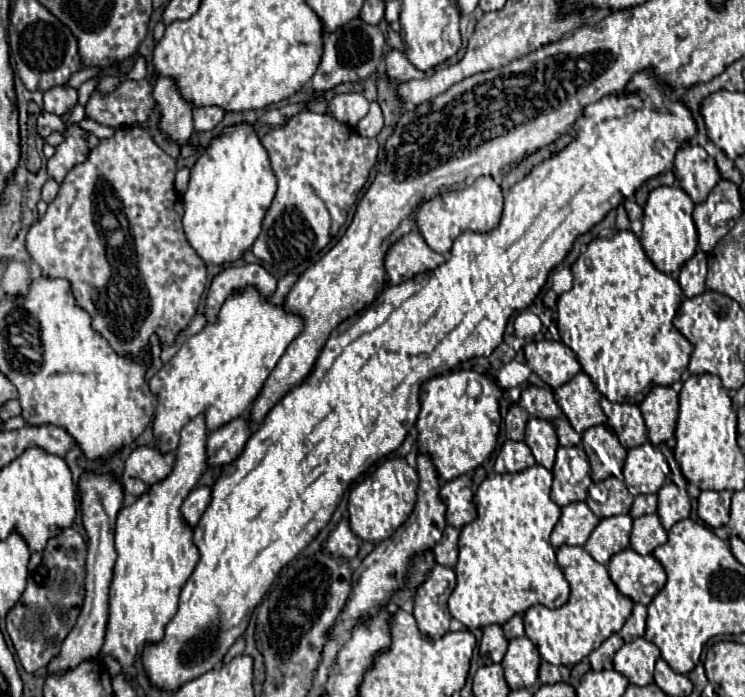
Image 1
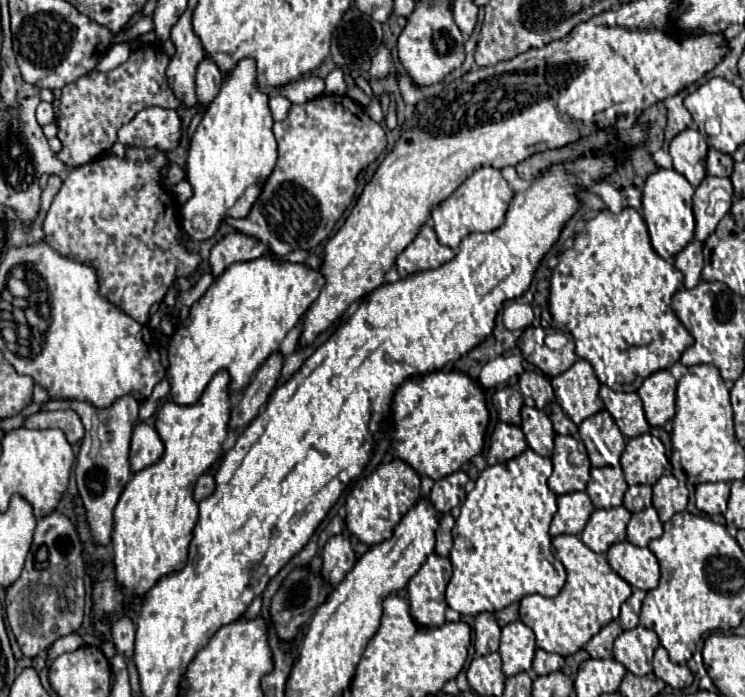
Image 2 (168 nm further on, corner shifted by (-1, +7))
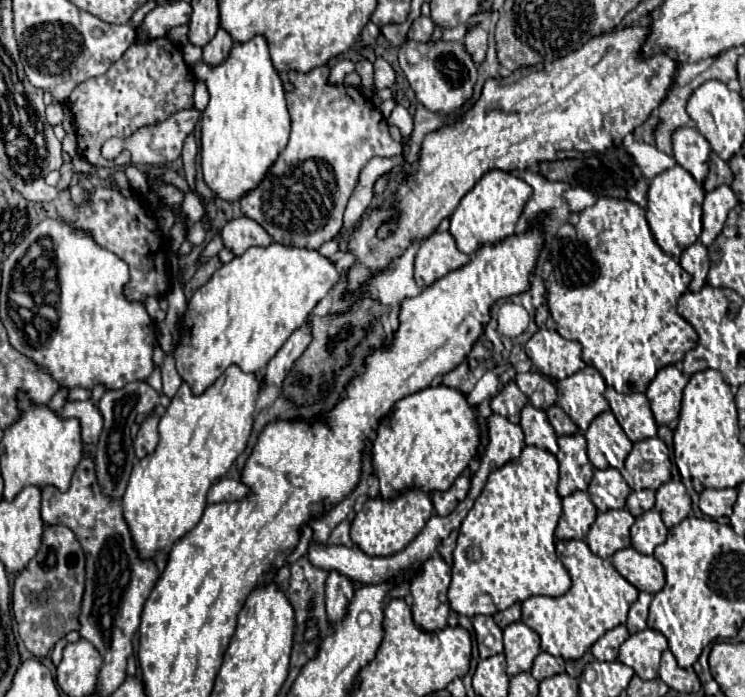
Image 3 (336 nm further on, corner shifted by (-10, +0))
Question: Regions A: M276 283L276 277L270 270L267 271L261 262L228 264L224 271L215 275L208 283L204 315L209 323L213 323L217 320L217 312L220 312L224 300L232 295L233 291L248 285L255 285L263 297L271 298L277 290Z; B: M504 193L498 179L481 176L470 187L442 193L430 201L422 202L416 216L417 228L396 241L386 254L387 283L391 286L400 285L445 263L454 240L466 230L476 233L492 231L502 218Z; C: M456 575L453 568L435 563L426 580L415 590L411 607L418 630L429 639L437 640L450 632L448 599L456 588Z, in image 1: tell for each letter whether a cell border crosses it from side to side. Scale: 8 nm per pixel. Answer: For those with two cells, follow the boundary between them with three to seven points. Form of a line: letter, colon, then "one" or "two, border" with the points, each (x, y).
A: one
B: two, border (417, 227), (425, 242), (434, 250), (446, 256)
C: one

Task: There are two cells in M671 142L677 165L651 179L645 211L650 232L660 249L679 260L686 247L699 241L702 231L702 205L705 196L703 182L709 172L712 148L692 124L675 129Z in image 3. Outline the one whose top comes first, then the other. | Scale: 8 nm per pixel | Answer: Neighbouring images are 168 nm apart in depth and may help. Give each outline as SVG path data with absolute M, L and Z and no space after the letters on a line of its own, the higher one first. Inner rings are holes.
M692 124L675 129L671 142L677 165L684 167L695 181L703 184L709 172L710 143Z
M674 165L651 179L647 193L646 221L650 226L652 237L664 253L679 260L686 247L699 241L702 231L704 186L695 181L684 167Z

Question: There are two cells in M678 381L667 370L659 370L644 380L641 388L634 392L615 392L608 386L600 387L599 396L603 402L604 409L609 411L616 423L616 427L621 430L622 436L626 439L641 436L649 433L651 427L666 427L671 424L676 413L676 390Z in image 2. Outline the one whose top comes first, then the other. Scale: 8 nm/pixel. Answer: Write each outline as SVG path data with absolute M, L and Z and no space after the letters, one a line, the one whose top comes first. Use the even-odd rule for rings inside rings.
M667 369L651 374L637 390L650 427L667 428L673 421L676 413L677 385L678 381Z
M608 386L600 387L599 396L604 409L609 411L626 439L649 433L651 427L645 416L641 397L634 392L615 392Z

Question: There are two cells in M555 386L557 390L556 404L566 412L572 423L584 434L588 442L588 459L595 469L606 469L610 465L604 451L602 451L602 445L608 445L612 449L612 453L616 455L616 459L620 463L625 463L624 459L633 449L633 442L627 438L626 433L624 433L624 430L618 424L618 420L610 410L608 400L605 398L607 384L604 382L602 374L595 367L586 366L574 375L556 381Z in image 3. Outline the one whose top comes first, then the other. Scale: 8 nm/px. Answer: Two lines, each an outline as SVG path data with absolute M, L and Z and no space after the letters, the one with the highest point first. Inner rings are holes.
M586 366L574 375L556 381L555 386L556 404L583 434L592 420L610 410L605 398L607 384L595 367Z
M611 410L604 411L592 420L584 437L588 442L588 459L595 469L606 469L610 465L602 451L602 445L608 445L620 463L625 463L624 459L633 449L633 442L627 438Z

